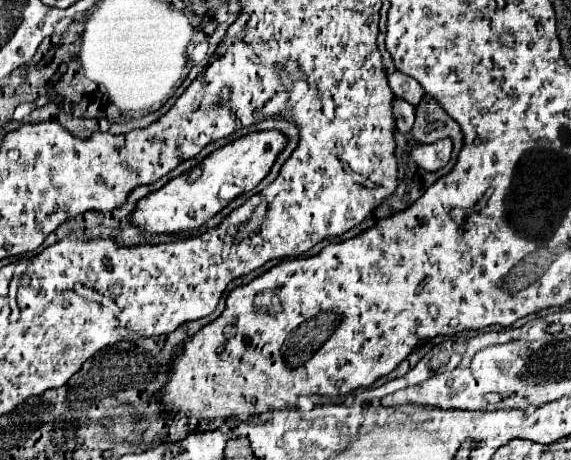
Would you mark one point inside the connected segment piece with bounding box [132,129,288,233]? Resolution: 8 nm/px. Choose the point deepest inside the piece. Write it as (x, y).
(188, 201)

